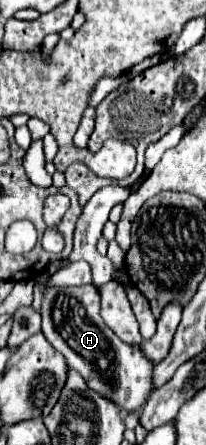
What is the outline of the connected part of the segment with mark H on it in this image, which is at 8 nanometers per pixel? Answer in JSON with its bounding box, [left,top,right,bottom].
[42,285,152,411]

